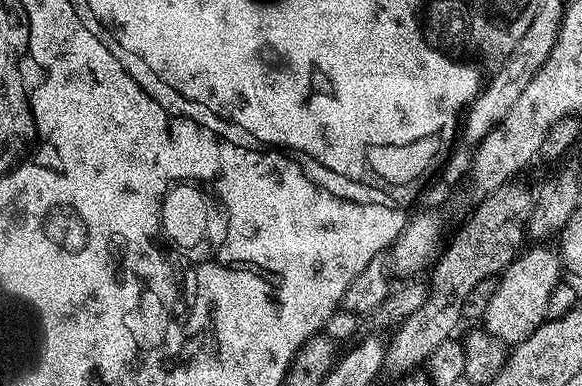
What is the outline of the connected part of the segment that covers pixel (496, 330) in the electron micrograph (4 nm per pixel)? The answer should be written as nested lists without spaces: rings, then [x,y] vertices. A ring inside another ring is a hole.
[[[532,246],[529,252],[528,249],[521,251],[495,281],[493,296],[482,319],[482,328],[505,346],[515,346],[530,338],[530,334],[534,334],[534,330],[538,330],[547,317],[547,304],[552,291],[562,280],[562,261],[557,249],[548,247],[552,246]]]

